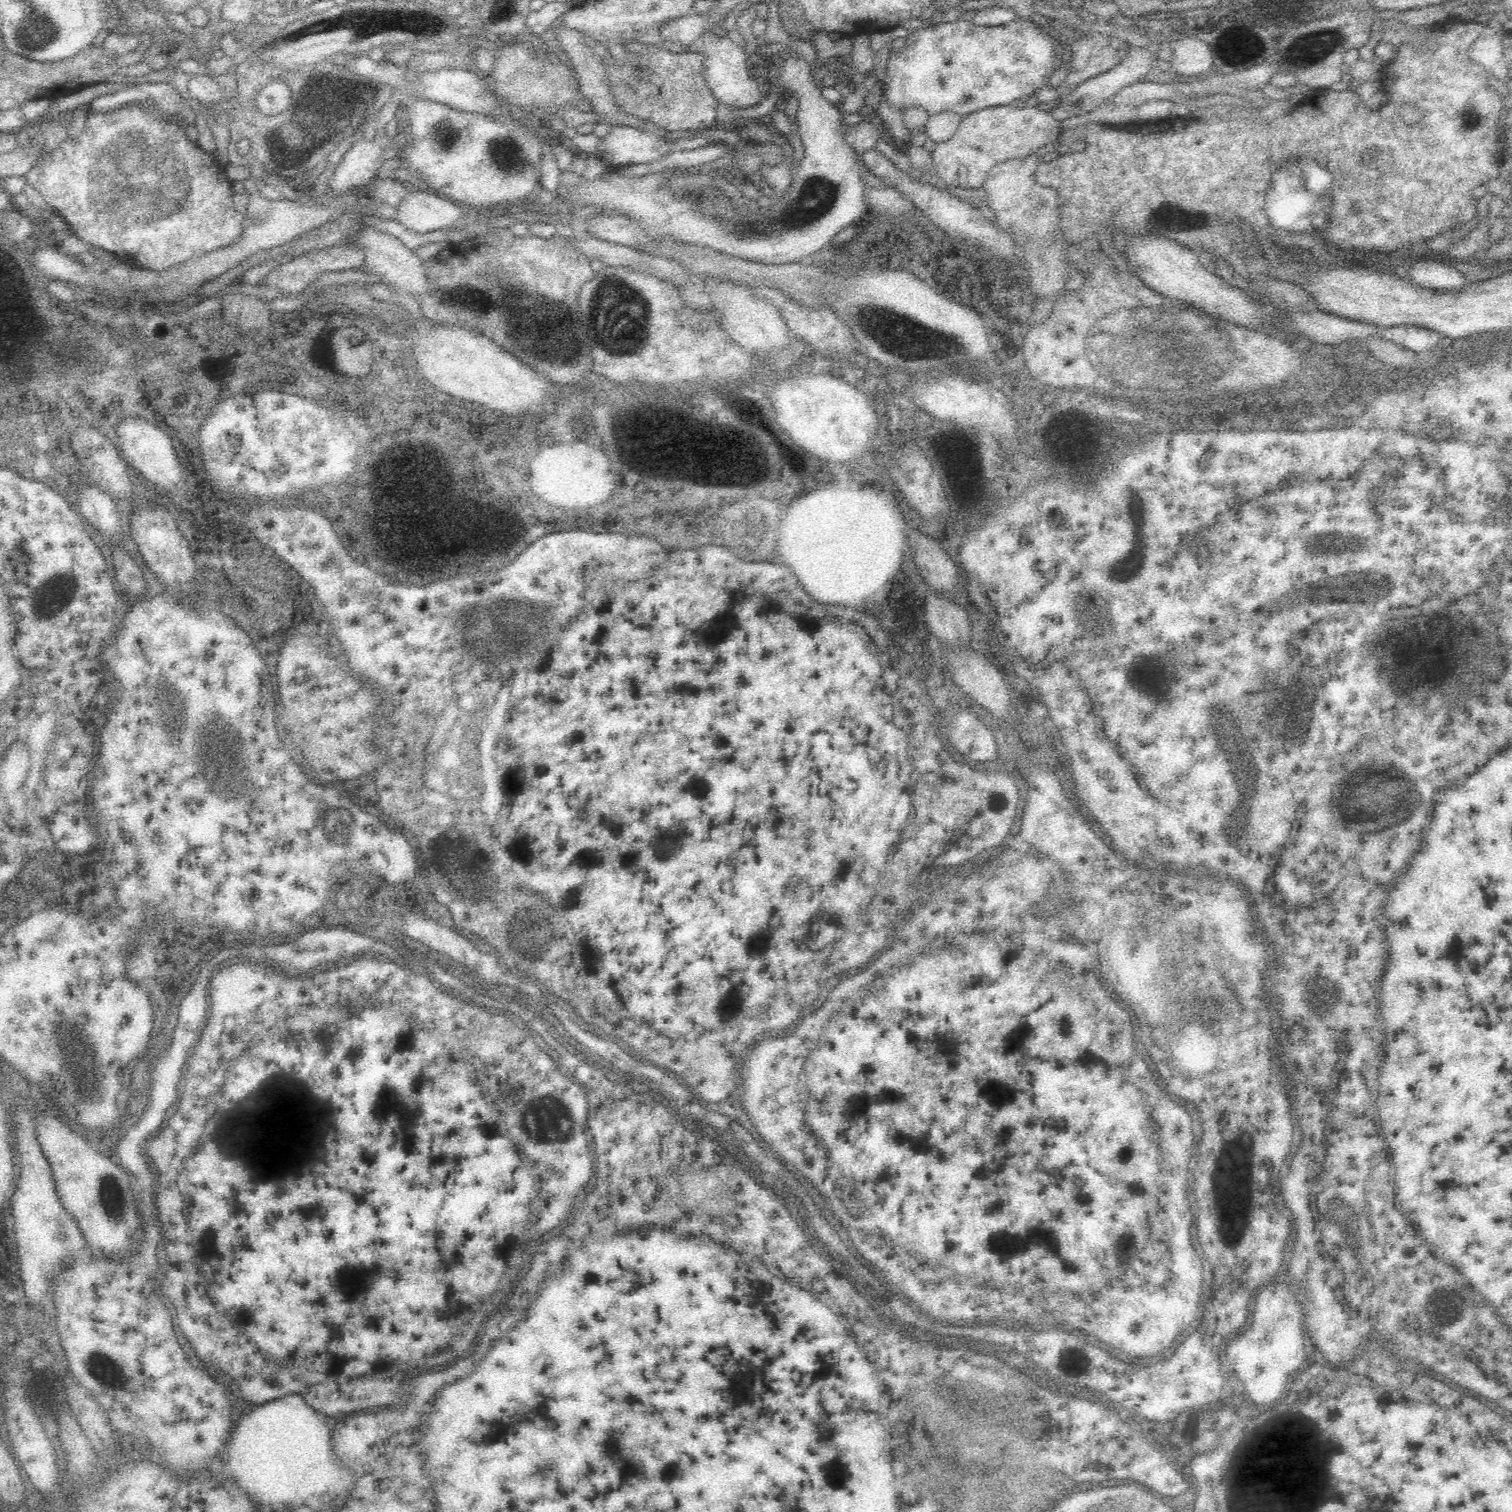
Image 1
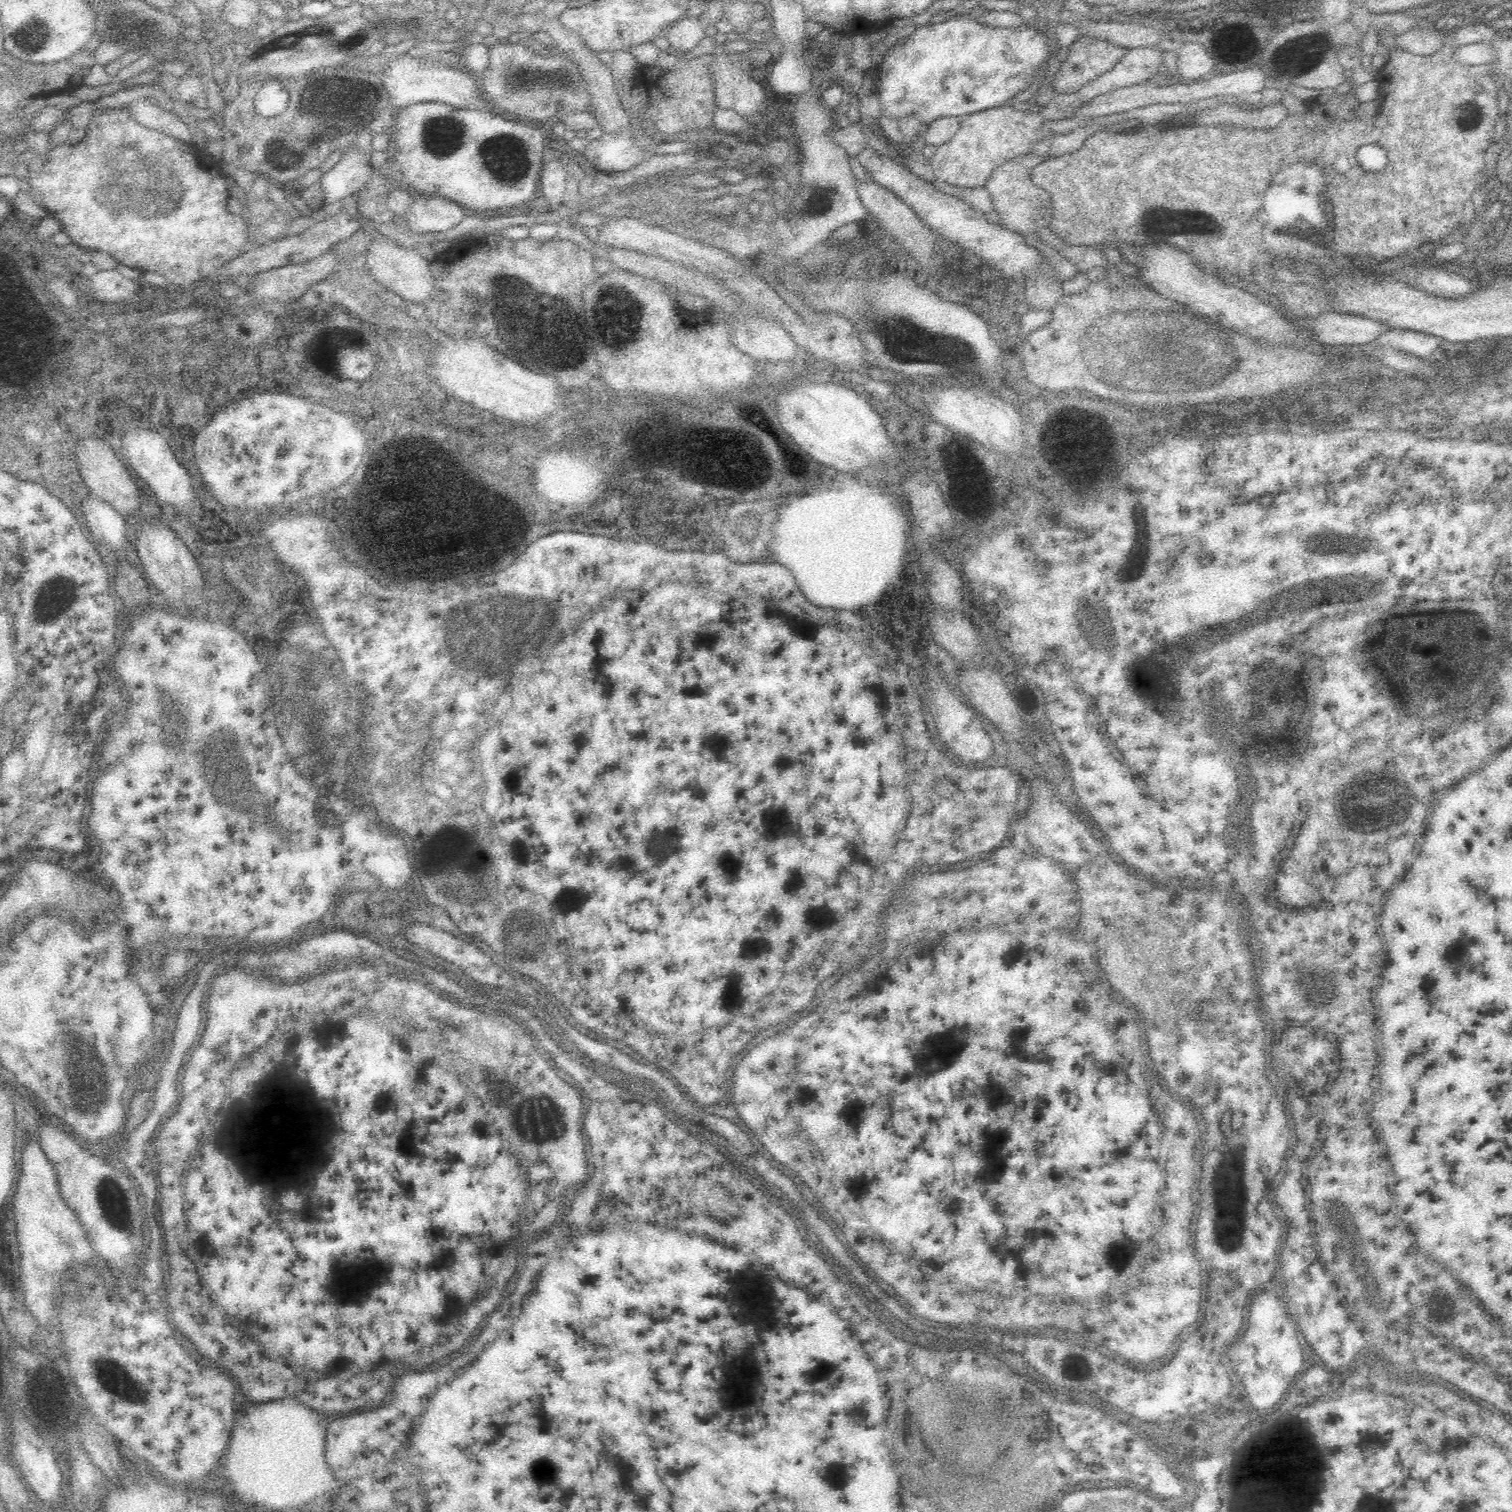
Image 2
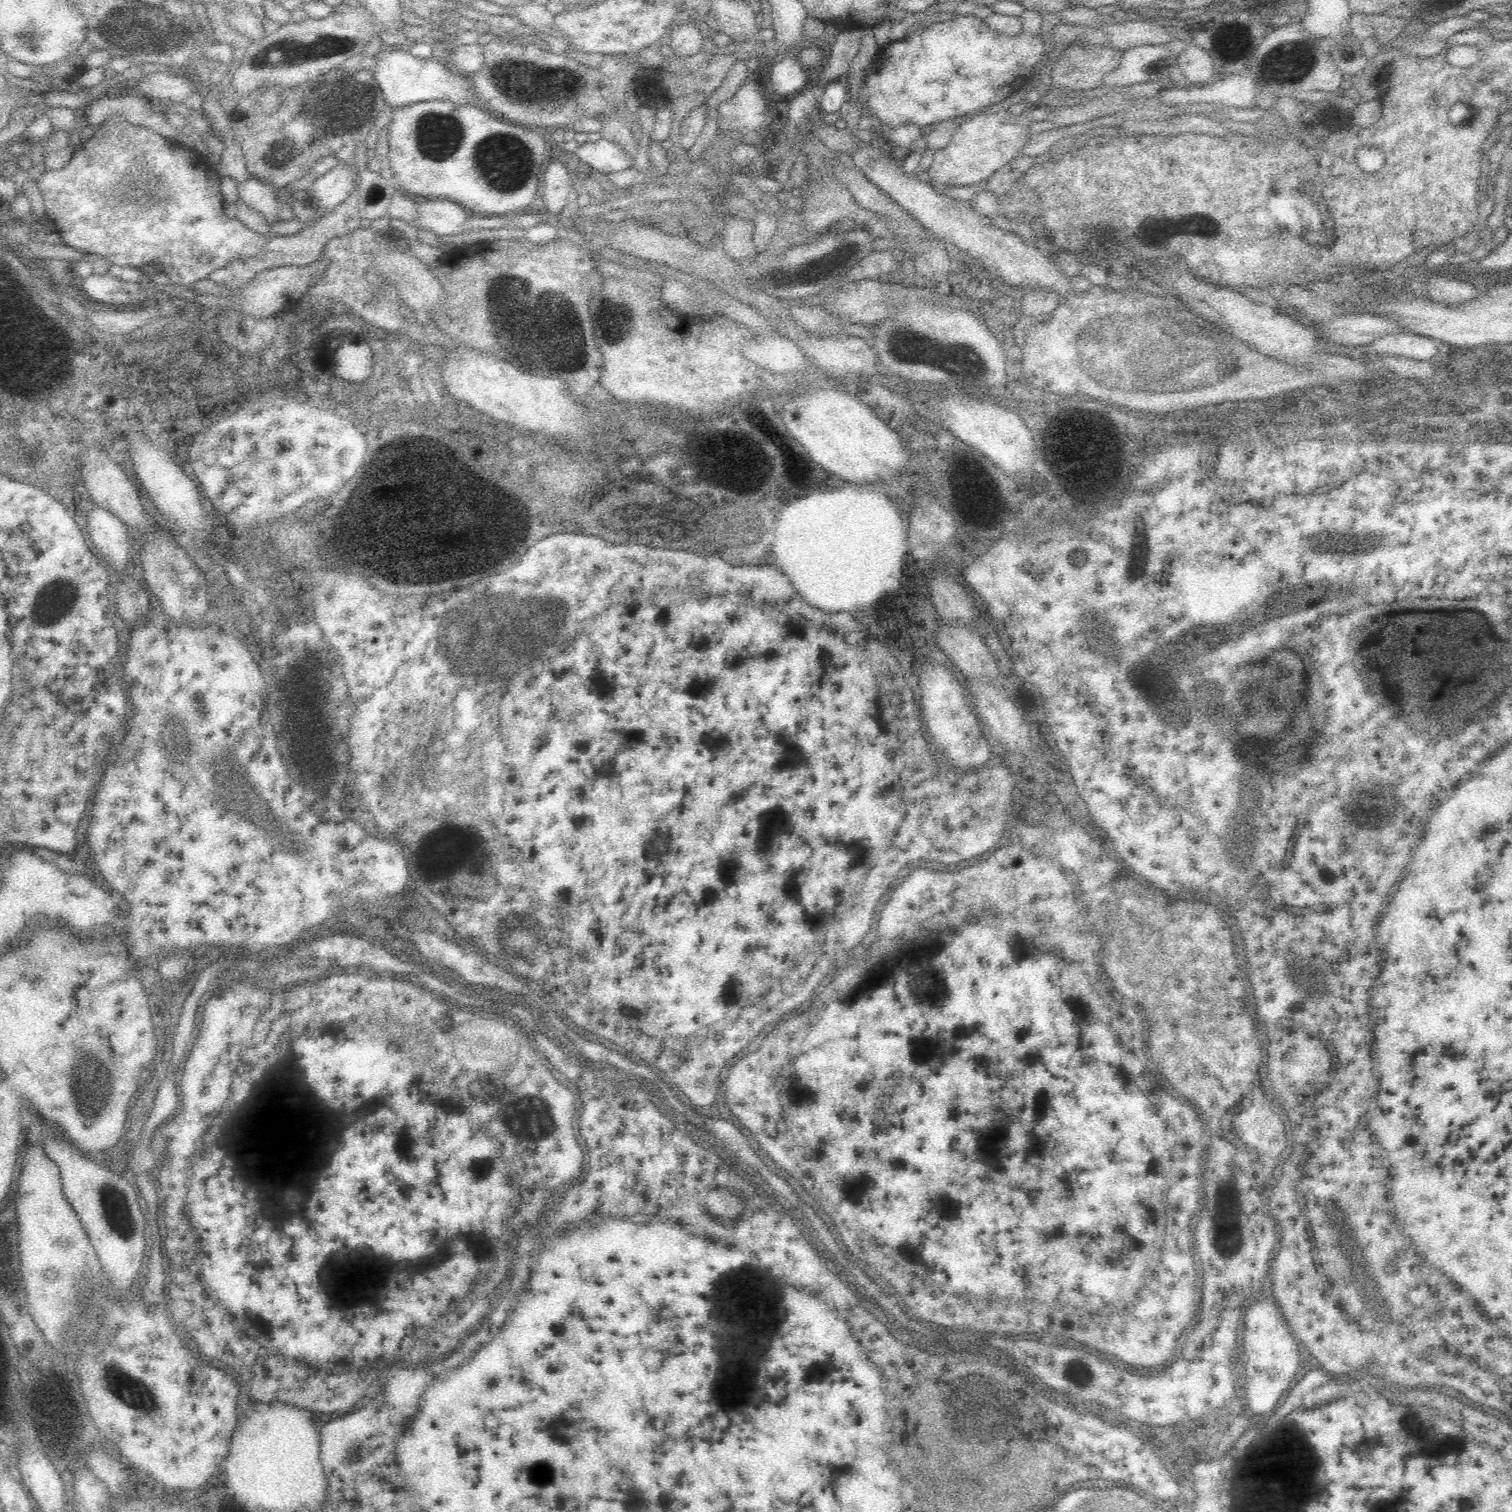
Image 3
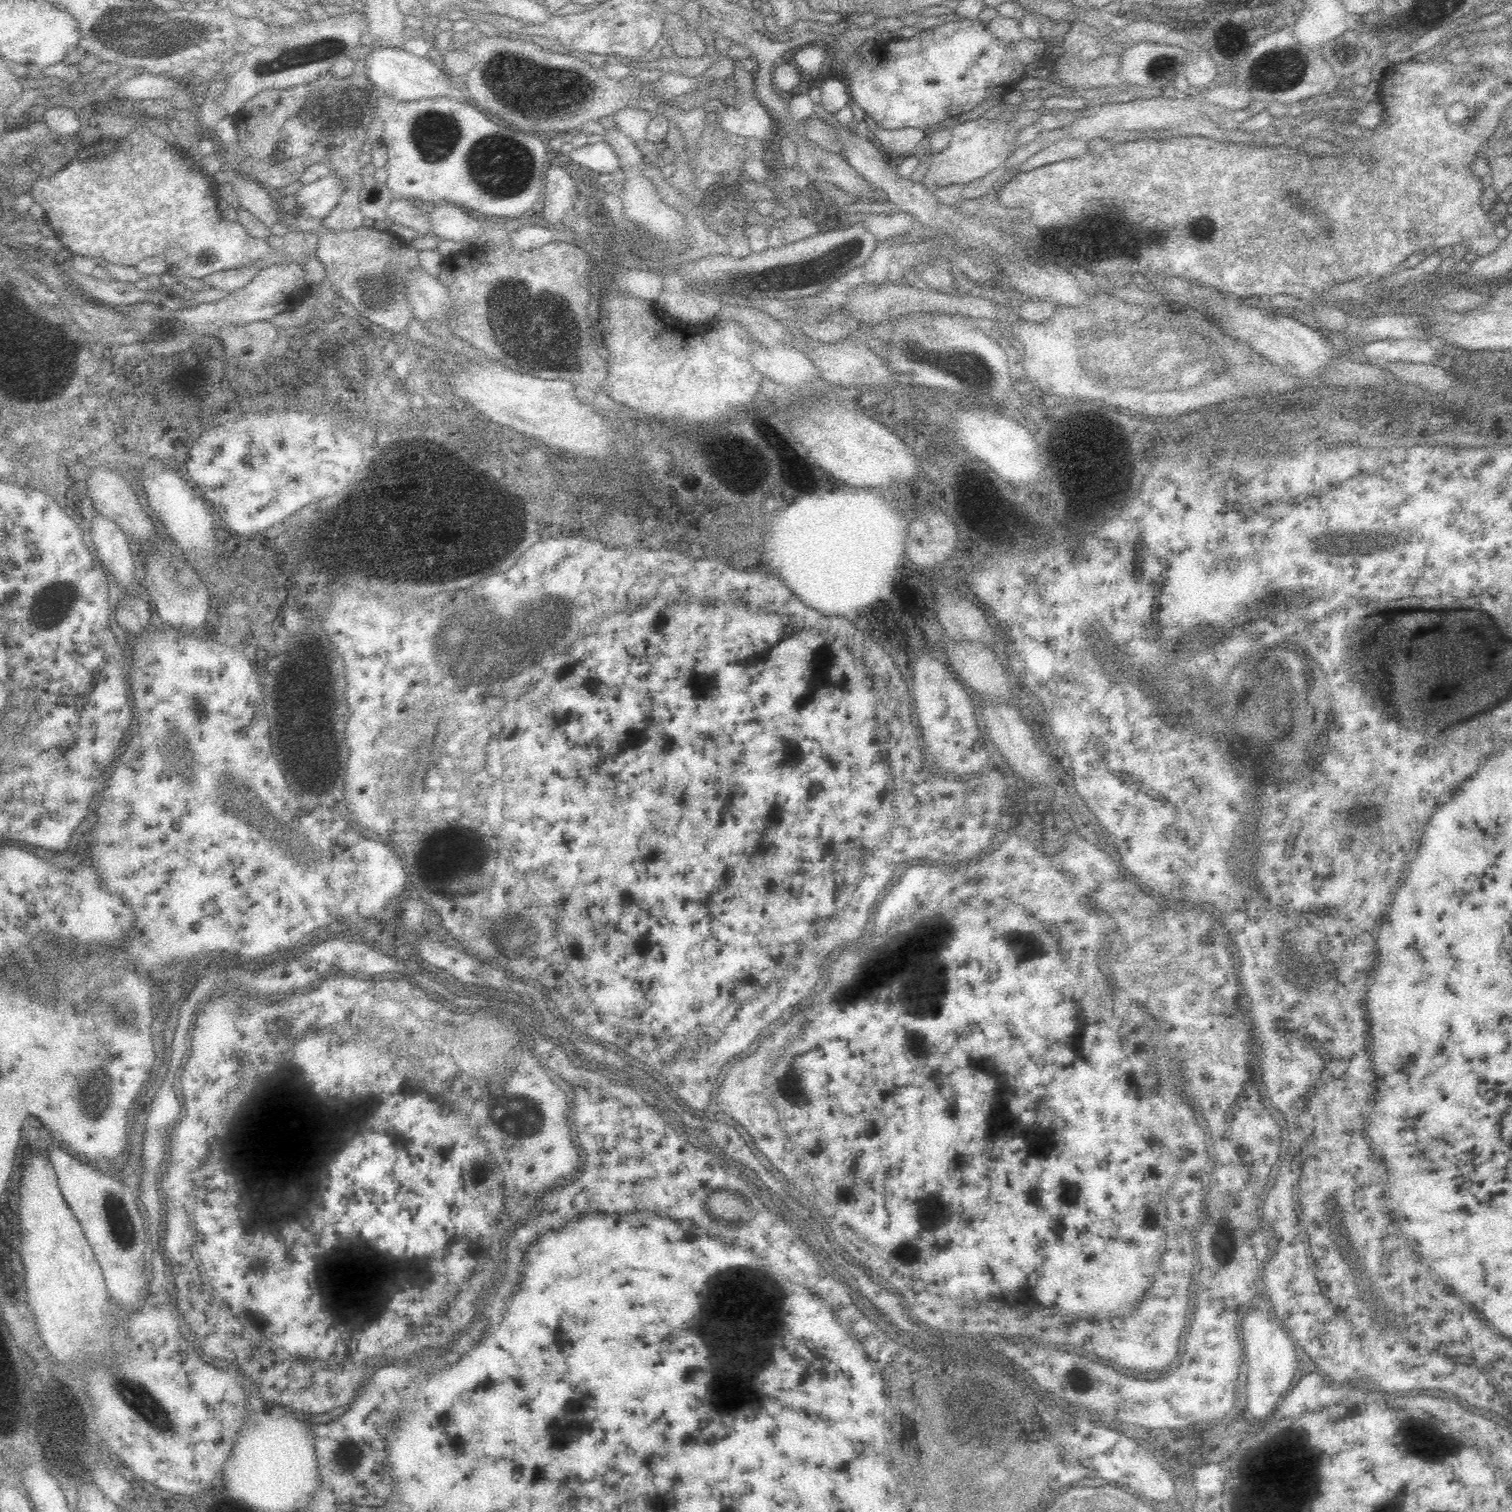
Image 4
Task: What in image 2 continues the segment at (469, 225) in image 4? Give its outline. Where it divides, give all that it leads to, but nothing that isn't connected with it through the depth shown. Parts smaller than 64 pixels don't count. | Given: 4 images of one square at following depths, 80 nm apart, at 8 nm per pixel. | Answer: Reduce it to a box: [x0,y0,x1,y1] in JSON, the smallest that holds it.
[402,196,464,232]

